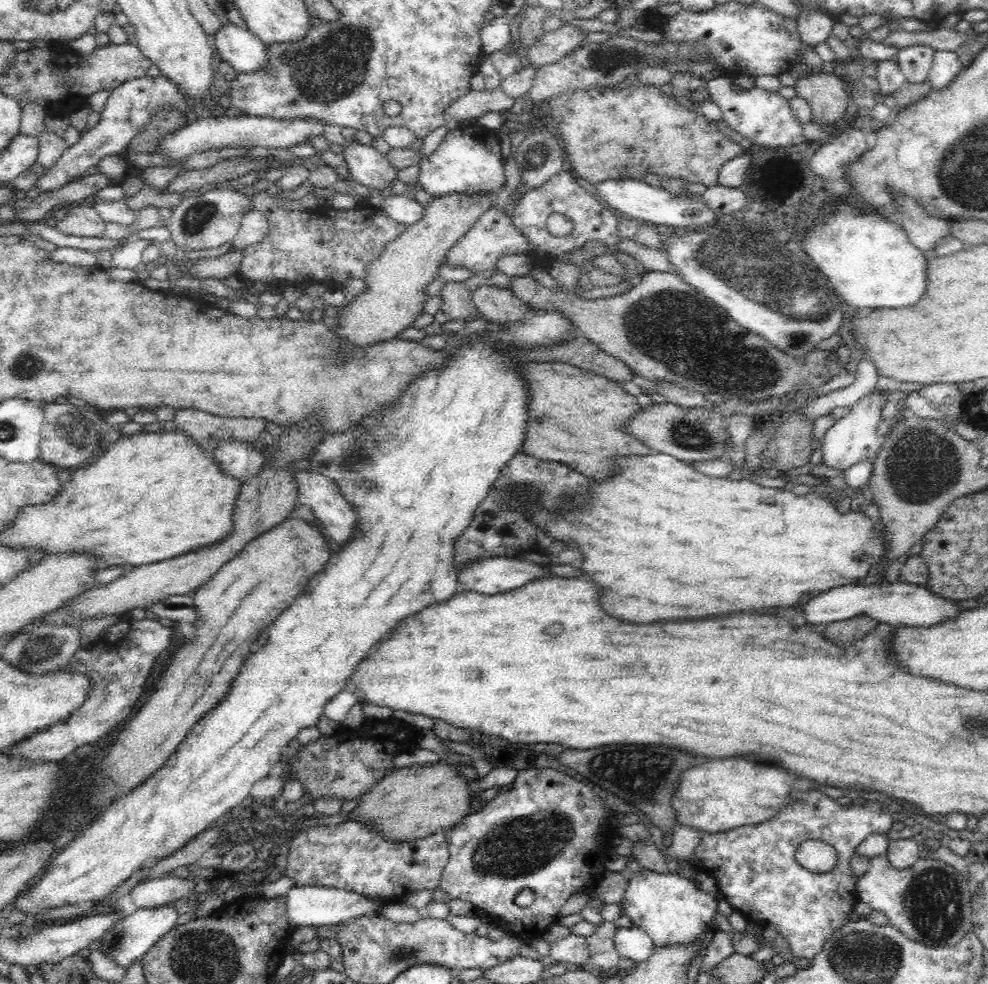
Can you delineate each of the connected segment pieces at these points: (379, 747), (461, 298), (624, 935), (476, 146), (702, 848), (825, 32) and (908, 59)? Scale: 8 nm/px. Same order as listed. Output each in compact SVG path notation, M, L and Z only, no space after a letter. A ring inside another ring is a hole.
M368 718L361 724L360 727L352 729L339 729L334 734L320 734L316 741L300 745L297 753L291 758L288 772L281 772L284 778L284 784L291 779L296 779L300 782L303 788L304 794L309 794L310 803L313 804L315 800L322 797L330 797L333 799L340 799L340 801L355 800L361 798L363 794L366 794L376 783L379 783L386 775L389 775L394 769L393 760L405 751L405 749L414 747L414 730L409 726L392 719L382 720L382 724L378 726L380 728L380 734L376 734L376 722L380 720L374 720Z
M446 283L439 296L443 302L441 311L446 312L450 316L450 320L468 322L475 318L482 318L472 302L471 292L462 283Z
M638 927L617 928L613 942L617 954L622 959L633 960L635 964L645 962L655 952L648 933Z
M462 126L448 129L438 148L419 163L417 182L422 190L433 197L450 192L472 194L472 192L494 192L502 184L504 176L500 144L495 133L478 126Z
M793 790L791 801L774 817L755 825L744 825L717 833L702 833L691 864L697 870L716 879L722 898L726 899L735 912L744 918L755 921L764 928L770 928L782 936L789 947L789 952L796 960L811 960L820 952L828 936L834 930L847 924L848 913L855 908L857 878L850 870L850 859L857 847L869 834L888 833L895 820L888 808L878 800L841 805L825 794L823 790ZM805 840L823 840L830 842L836 849L836 866L825 872L810 872L800 866L796 860L797 848Z
M798 3L797 6L800 7L797 29L802 42L814 46L820 42L825 42L826 38L831 35L830 30L832 30L836 20L822 11L812 9L810 5L801 7Z
M927 44L912 45L900 50L895 60L908 82L922 84L929 80L928 75L936 56L936 49Z

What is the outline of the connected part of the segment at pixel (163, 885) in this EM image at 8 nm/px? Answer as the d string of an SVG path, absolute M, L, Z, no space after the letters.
M175 875L153 881L142 881L129 893L138 909L157 908L181 898L197 896L192 880L182 880Z

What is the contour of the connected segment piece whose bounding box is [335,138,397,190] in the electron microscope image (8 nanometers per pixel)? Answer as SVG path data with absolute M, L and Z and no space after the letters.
M353 138L335 149L344 159L349 176L370 190L375 188L383 190L396 179L396 169L372 145L366 145Z

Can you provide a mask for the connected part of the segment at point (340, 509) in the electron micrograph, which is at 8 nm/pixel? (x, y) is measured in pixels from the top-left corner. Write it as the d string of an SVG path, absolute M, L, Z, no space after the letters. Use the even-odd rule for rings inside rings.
M312 470L292 472L292 477L296 481L299 492L298 498L296 498L297 505L306 505L310 508L326 537L331 537L336 542L346 542L350 539L357 526L356 513L352 511L352 507L342 495L336 481Z

